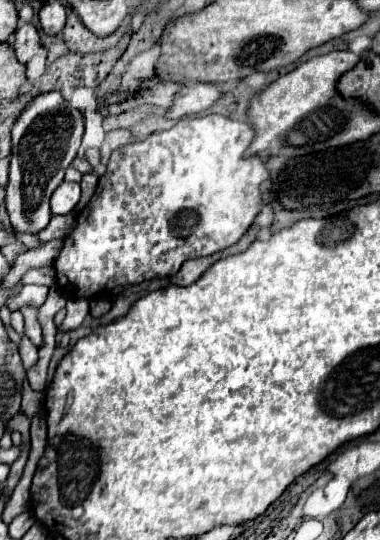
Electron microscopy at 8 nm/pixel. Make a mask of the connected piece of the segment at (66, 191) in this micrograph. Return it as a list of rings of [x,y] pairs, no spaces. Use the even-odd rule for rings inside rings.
[[[62,182],[50,200],[52,214],[70,214],[80,200],[80,184],[78,182]]]

